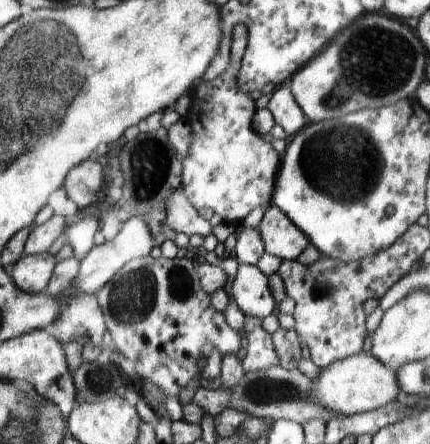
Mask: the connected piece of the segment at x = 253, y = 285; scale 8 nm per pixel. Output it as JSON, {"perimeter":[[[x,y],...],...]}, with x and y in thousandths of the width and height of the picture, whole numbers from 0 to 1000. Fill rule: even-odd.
{"perimeter":[[[556,586],[551,595],[551,617],[533,658],[567,709],[612,721],[644,694],[623,644],[623,624],[593,597],[565,595]]]}

